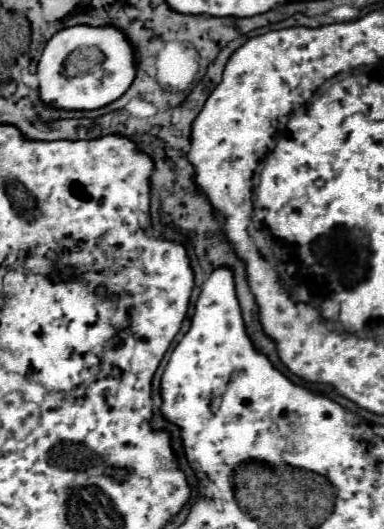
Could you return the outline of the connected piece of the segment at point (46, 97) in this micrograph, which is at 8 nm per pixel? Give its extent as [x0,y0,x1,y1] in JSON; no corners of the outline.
[37,25,133,111]

